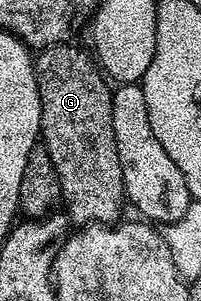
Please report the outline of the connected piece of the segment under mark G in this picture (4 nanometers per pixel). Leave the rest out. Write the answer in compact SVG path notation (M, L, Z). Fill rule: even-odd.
M74 43L52 45L40 50L35 57L39 103L41 104L40 140L47 147L51 167L59 179L60 200L70 222L74 226L108 225L122 216L121 204L126 204L123 167L119 163L119 151L115 147L113 126L113 89L100 65L91 56L88 48L80 49Z

